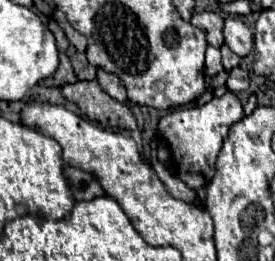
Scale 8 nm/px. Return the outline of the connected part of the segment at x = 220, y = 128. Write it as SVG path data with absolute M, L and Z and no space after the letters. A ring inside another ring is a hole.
M225 92L221 98L213 98L205 106L199 108L183 108L173 110L159 120L159 134L167 140L167 146L173 152L173 164L177 176L189 188L207 186L215 174L215 162L221 152L223 142L227 140L229 128L235 126L243 118L243 106L233 92Z

